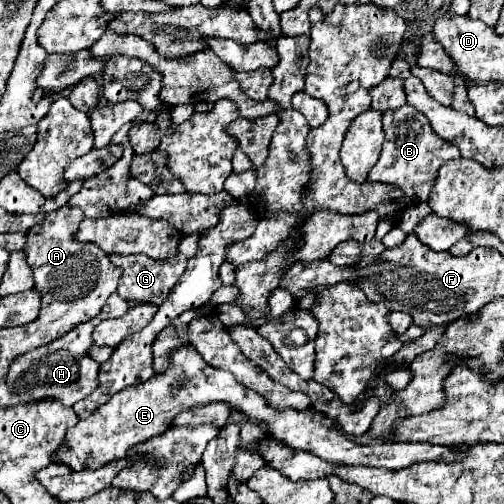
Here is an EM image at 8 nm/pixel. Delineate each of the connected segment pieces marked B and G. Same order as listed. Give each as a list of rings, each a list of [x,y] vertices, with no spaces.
[[[403,105],[401,109],[385,111],[383,113],[383,129],[385,129],[385,143],[379,161],[369,171],[367,181],[371,183],[389,183],[397,189],[401,189],[411,199],[429,199],[429,191],[433,189],[433,179],[437,177],[437,171],[441,163],[459,157],[459,149],[441,139],[429,125],[427,117],[417,111],[411,105]]]
[[[181,253],[175,259],[163,259],[163,261],[151,259],[147,255],[111,255],[109,259],[111,263],[123,269],[123,275],[117,287],[117,293],[123,299],[139,301],[139,303],[155,303],[155,305],[161,305],[167,299],[169,291],[173,289],[173,285],[179,281],[181,273],[185,273],[185,267],[187,267],[187,257]]]

